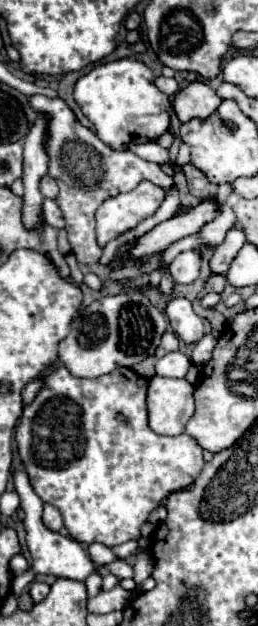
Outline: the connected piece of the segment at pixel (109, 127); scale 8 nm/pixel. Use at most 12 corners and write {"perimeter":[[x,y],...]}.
{"perimeter":[[134,58],[96,66],[74,100],[114,150],[158,142],[170,100]]}

